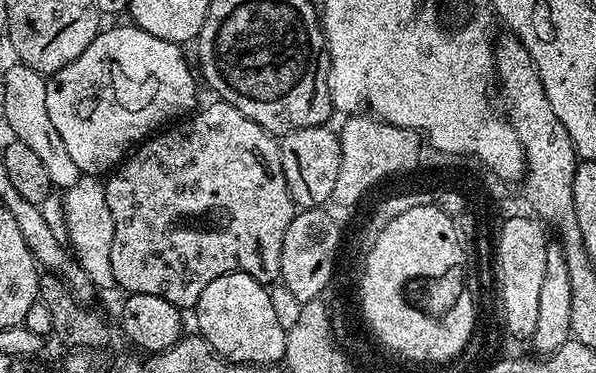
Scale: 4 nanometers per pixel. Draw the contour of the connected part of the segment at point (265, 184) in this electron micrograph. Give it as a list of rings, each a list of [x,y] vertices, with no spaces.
[[[216,98],[213,101],[213,104],[206,105],[204,109],[201,107],[187,118],[149,136],[103,181],[106,206],[110,206],[110,214],[114,214],[114,242],[110,246],[110,266],[114,270],[116,288],[125,288],[125,293],[128,294],[158,294],[158,298],[166,298],[166,302],[181,310],[195,309],[202,290],[206,290],[206,286],[210,286],[214,278],[222,278],[231,272],[245,272],[262,285],[275,285],[280,279],[282,238],[286,238],[286,226],[290,226],[292,217],[298,211],[292,202],[292,195],[288,193],[286,174],[282,174],[282,158],[277,137],[262,130],[258,122],[250,122],[250,118],[242,114],[242,110],[230,106],[225,100]]]

